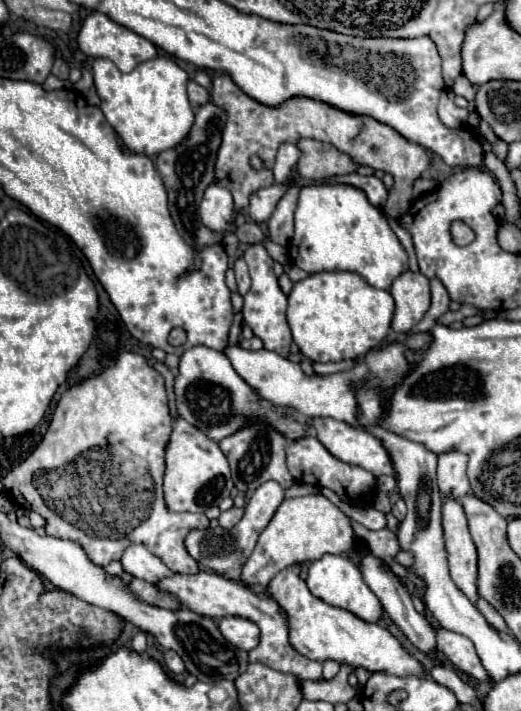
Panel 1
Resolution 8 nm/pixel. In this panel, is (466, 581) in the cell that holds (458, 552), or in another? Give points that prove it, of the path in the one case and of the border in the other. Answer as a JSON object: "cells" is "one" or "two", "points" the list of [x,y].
{"cells":"one","points":[[460,567]]}

